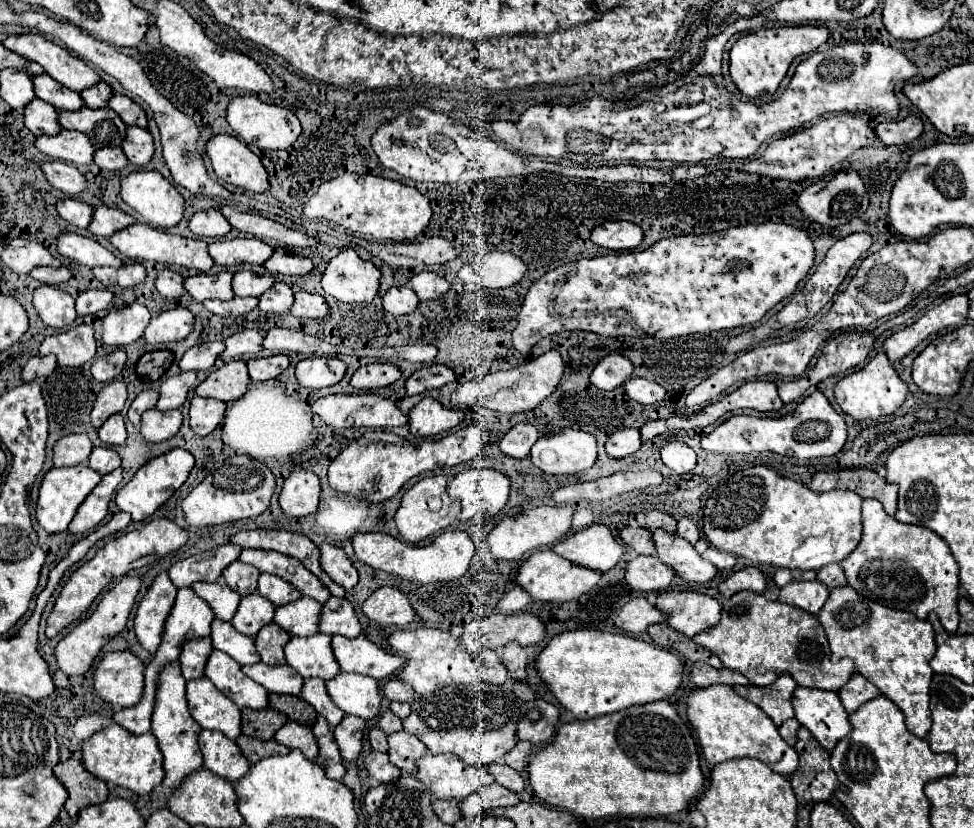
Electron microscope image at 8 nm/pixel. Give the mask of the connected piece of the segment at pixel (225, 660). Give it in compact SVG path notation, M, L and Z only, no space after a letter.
M213 651L211 659L207 661L205 675L213 681L213 685L227 695L231 701L235 701L241 709L263 709L267 707L269 691L255 683L253 679L247 679L241 671L241 665L225 655L223 651Z

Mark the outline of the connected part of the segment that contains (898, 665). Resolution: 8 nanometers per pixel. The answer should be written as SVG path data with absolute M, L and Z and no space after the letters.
M853 587L833 589L817 615L831 647L831 659L851 657L857 671L867 677L903 713L907 729L917 737L927 737L931 729L929 685L933 669L929 659L935 655L935 633L929 621L917 619L909 611L887 609L859 595Z

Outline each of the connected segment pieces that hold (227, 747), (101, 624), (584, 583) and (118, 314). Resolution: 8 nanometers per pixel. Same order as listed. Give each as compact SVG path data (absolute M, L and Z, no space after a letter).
M201 731L199 747L205 761L203 767L223 779L229 779L231 783L245 777L251 767L239 751L239 745L233 739L227 739L221 731Z
M139 577L121 579L111 591L105 593L101 603L93 611L93 615L87 617L85 621L81 621L71 633L67 633L59 641L59 645L55 647L55 657L57 657L57 665L67 675L85 675L91 669L91 665L93 665L95 657L99 655L99 651L103 649L103 645L109 643L117 633L121 633L125 629L125 623L127 623L127 617L131 613L133 603L135 603L135 597L139 593L139 587L141 587L141 579Z
M545 549L545 551L535 551L529 559L525 559L525 563L519 569L517 583L535 601L573 601L573 599L579 599L581 595L585 595L591 587L595 587L595 583L599 583L601 577L603 577L603 573L591 571L587 567L579 567L579 565L563 559L561 555L555 555L551 549Z
M131 303L117 311L111 311L103 319L103 343L109 347L131 345L139 337L143 337L149 321L151 313L141 303Z

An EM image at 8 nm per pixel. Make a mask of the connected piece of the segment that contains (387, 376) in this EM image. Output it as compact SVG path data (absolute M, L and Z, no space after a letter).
M371 363L371 365L359 367L353 373L351 385L355 389L369 391L369 389L377 389L377 387L387 387L387 385L395 383L399 377L401 377L399 367L395 367L391 363Z

